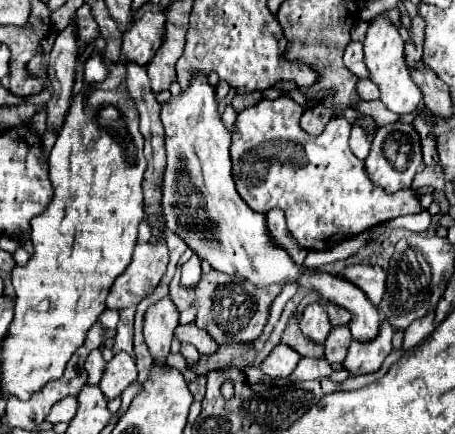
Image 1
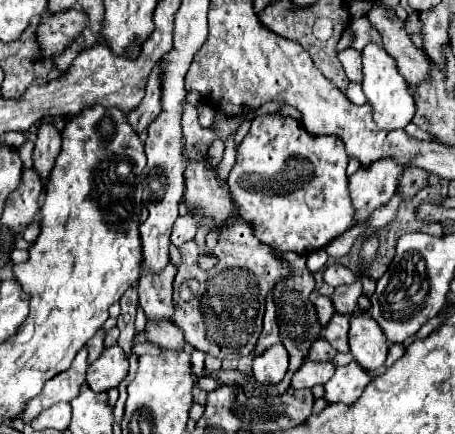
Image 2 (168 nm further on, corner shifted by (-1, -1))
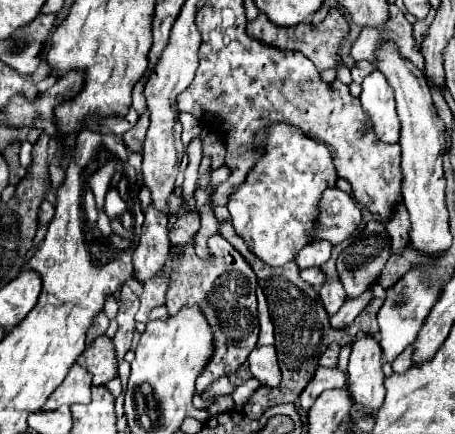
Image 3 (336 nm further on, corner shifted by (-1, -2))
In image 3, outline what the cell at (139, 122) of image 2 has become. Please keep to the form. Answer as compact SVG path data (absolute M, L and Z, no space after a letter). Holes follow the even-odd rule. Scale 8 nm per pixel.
M145 111L137 125L131 127L125 135L123 135L123 141L125 145L129 147L129 151L141 151L143 149L143 141L145 141L145 133L147 133L147 127L149 127L149 111Z

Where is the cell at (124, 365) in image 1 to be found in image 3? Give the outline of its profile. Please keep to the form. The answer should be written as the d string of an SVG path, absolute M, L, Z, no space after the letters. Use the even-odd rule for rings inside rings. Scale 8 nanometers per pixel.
M107 335L97 337L83 353L93 375L93 385L105 385L117 377L115 347Z

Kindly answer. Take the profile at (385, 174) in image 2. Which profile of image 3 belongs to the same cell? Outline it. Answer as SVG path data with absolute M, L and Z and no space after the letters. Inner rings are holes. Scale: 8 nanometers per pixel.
M333 187L325 191L321 199L321 231L317 231L317 239L325 239L333 245L351 237L363 219L363 209L355 201L351 193Z

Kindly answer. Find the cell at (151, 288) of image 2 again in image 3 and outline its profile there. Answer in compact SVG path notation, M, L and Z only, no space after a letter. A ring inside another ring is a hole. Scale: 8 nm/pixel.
M145 209L145 223L139 247L133 255L133 269L137 281L143 285L147 279L163 273L169 261L169 237L167 237L167 215Z

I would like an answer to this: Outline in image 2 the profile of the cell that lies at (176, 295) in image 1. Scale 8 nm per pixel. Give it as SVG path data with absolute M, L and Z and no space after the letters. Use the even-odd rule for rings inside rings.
M237 222L225 230L215 246L219 266L203 272L197 266L197 256L203 252L197 242L185 242L179 246L181 264L173 284L173 318L183 334L185 342L203 354L223 358L247 356L253 352L263 328L265 294L289 274L289 266L283 258L273 256L273 248L261 244L253 236L253 226Z

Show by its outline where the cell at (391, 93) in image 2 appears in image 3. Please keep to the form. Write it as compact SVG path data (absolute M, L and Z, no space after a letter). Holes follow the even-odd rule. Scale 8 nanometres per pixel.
M375 69L363 79L363 91L361 91L361 105L367 113L367 117L373 123L375 135L383 143L397 143L399 141L399 117L395 111L395 97L393 89L389 87L385 75Z

